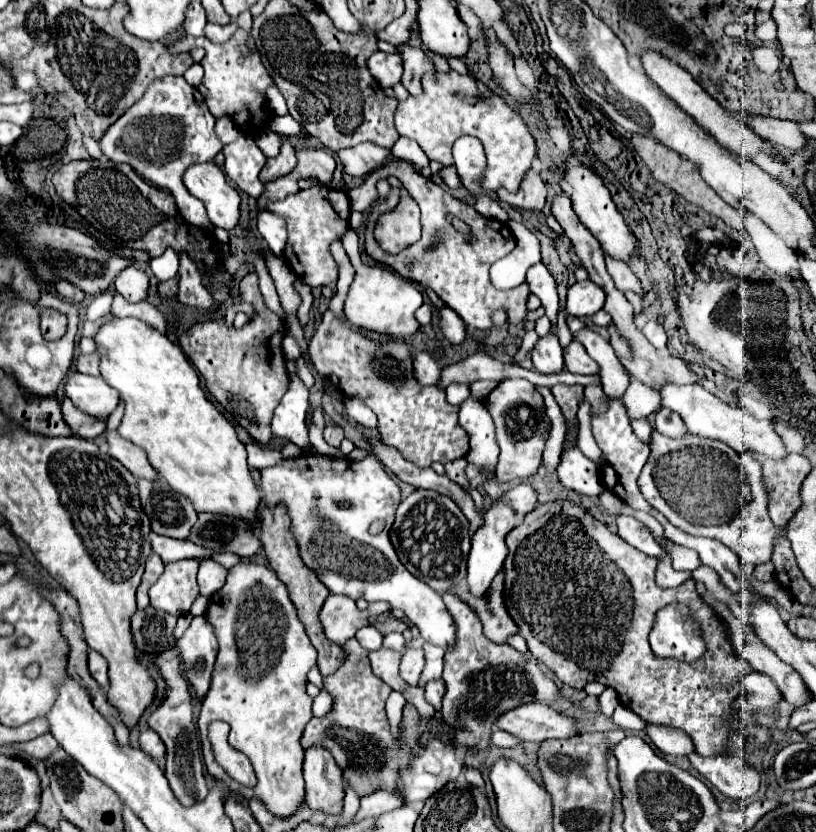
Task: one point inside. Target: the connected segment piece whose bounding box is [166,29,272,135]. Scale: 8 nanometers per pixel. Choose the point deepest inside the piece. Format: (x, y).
(236, 80)

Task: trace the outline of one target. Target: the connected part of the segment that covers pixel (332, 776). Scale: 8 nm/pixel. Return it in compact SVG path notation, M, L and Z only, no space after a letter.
M322 747L306 749L304 757L304 779L306 779L306 805L312 811L326 815L342 813L344 785L342 771L336 767L332 755Z

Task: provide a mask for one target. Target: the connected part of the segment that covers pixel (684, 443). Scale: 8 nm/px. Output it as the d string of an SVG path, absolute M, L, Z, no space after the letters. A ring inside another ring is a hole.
M652 431L650 457L640 473L638 487L674 527L688 535L722 541L740 557L742 565L768 563L776 539L786 535L786 527L776 527L768 515L770 497L762 481L762 465L720 441L696 435L678 441ZM712 521L724 523L712 525Z

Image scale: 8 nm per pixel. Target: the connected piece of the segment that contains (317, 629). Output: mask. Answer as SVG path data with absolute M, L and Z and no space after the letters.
M262 505L260 507L260 537L262 541L262 547L266 551L266 557L268 557L268 563L270 567L276 571L276 575L282 579L282 583L288 587L288 593L290 593L290 599L292 603L296 605L296 611L298 611L298 619L304 623L306 627L306 635L310 637L312 645L316 647L318 651L318 669L322 675L330 675L334 673L340 665L342 665L342 659L340 659L340 647L334 645L332 641L328 641L324 637L324 629L320 625L320 619L318 619L318 611L320 611L320 605L326 601L326 597L330 595L330 591L326 589L324 583L320 583L320 579L316 577L316 573L312 573L312 569L308 569L302 559L300 559L300 553L298 553L298 545L296 545L296 539L292 537L290 533L290 517L288 513L284 511L282 505L276 505L276 507L266 507Z

